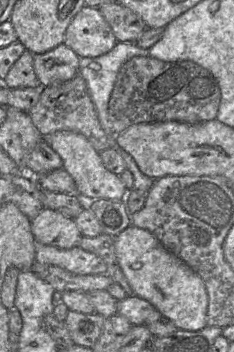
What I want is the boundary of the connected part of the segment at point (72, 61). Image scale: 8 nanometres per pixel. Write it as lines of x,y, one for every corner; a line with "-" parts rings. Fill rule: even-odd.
64,43
45,53
33,54
33,67
40,86
71,80
78,74
79,58

